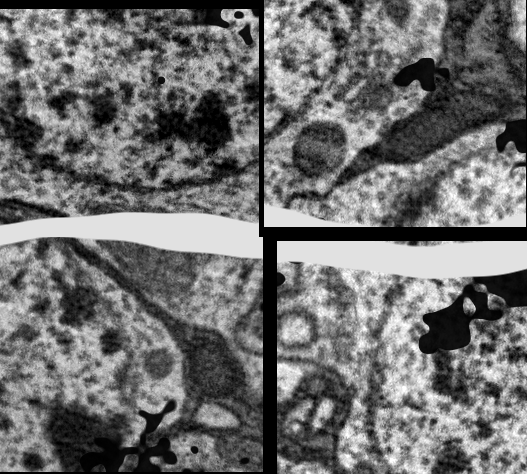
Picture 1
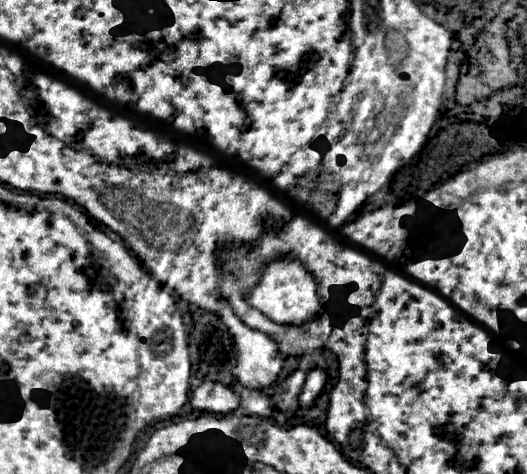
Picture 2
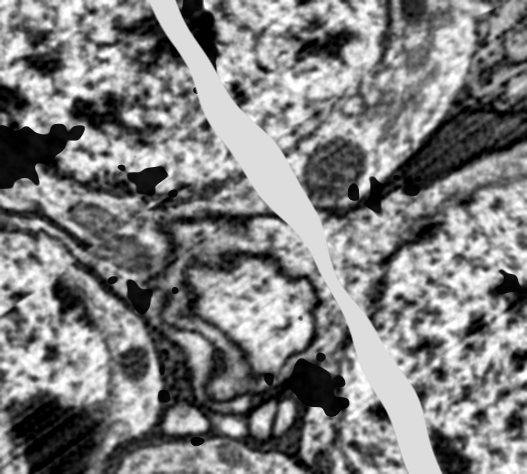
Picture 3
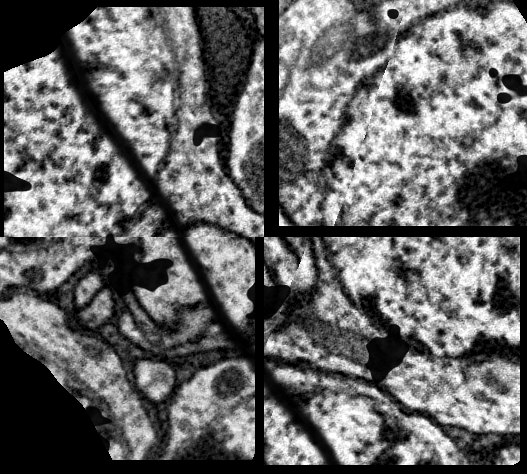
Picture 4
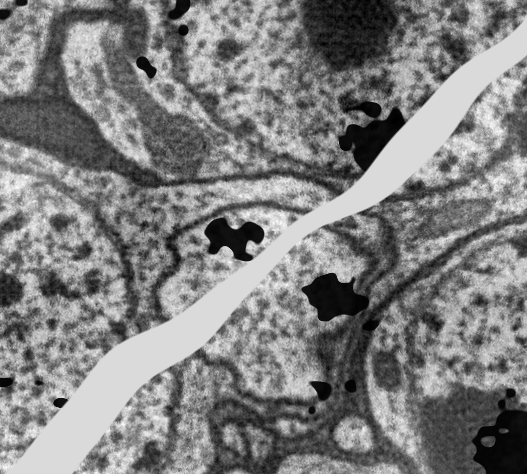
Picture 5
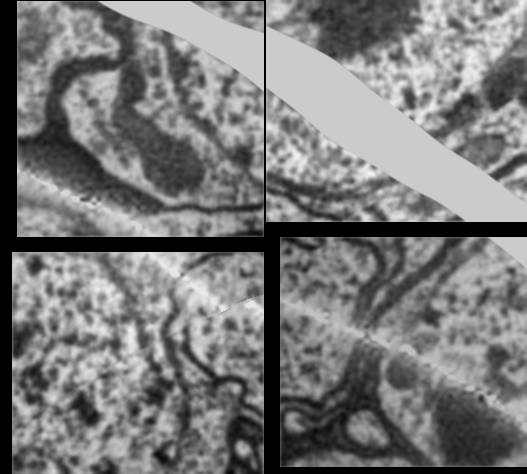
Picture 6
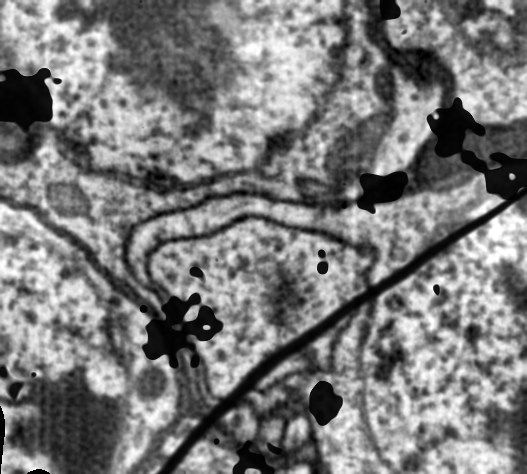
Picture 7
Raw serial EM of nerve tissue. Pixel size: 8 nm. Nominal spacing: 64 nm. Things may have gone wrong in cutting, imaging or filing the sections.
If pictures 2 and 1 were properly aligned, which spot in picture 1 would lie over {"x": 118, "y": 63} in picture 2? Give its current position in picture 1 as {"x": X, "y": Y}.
{"x": 124, "y": 38}

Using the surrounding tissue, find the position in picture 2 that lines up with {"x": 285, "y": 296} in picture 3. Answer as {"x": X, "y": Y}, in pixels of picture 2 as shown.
{"x": 307, "y": 275}

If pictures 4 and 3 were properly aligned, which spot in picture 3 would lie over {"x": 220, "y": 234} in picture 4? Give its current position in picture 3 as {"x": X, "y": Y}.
{"x": 287, "y": 250}

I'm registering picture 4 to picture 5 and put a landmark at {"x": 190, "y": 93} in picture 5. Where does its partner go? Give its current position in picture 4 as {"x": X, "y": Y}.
{"x": 334, "y": 129}

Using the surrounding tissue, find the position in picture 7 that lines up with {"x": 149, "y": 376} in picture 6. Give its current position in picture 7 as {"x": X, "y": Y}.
{"x": 390, "y": 340}

